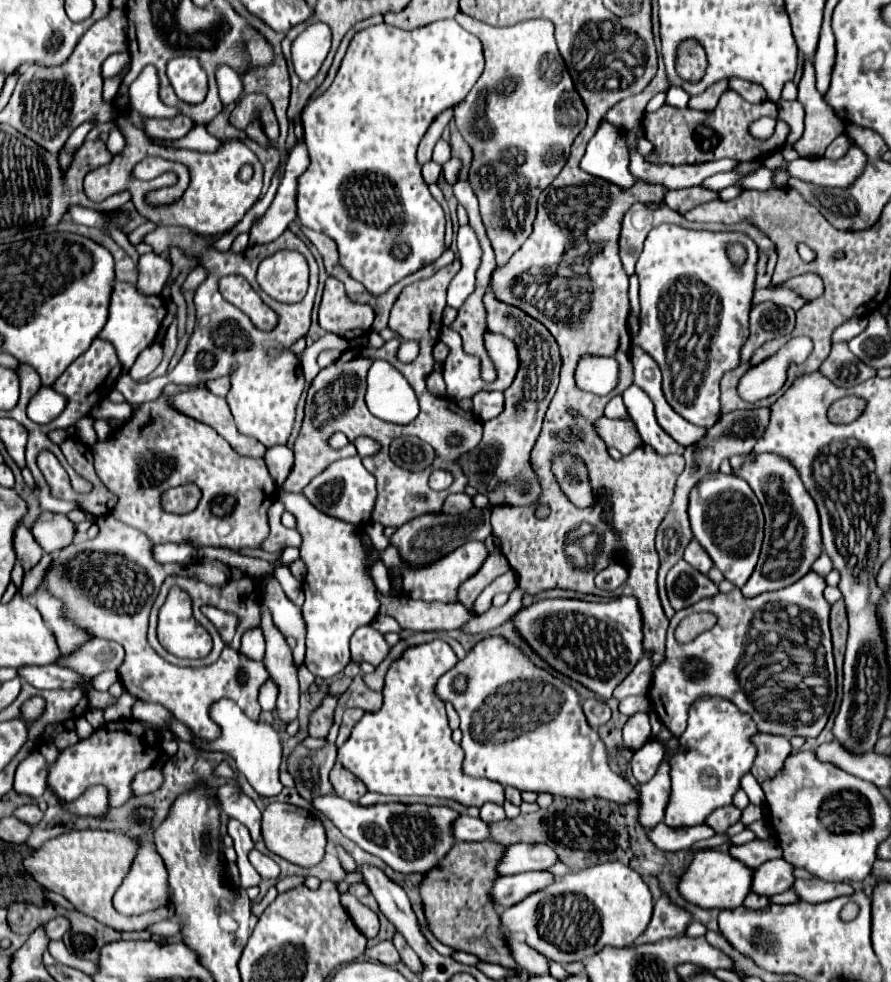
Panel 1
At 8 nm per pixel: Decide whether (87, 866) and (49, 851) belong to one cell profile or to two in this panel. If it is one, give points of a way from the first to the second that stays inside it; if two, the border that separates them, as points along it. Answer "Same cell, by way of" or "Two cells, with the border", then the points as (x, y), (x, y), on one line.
Same cell, by way of (66, 859)

